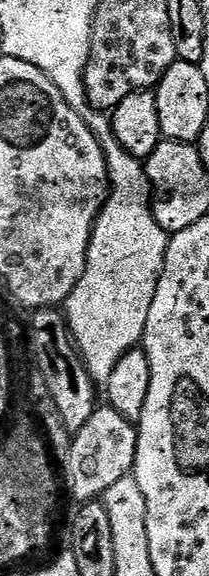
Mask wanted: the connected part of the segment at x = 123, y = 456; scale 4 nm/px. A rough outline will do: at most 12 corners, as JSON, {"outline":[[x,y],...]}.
{"outline":[[110,406],[70,437],[65,492],[98,501],[132,475],[139,429]]}

